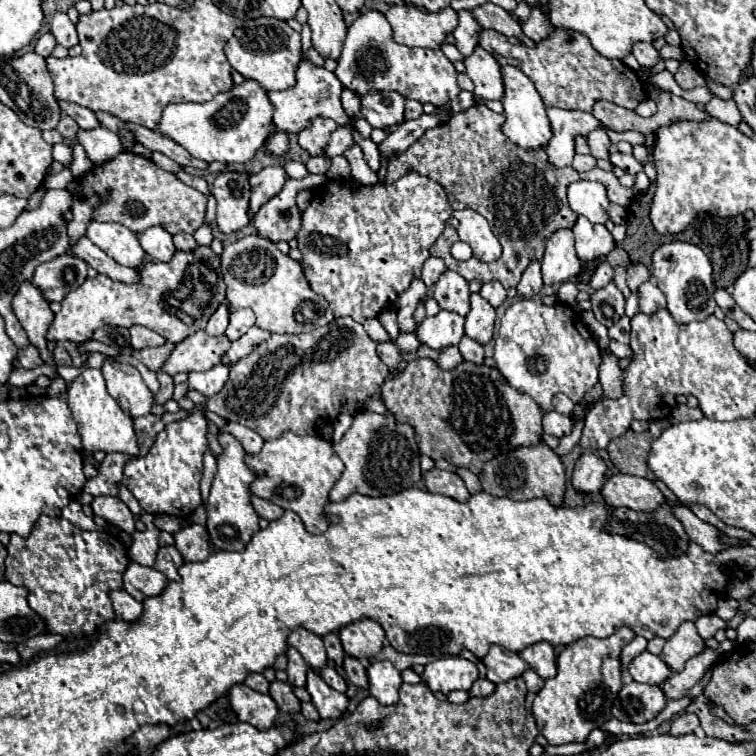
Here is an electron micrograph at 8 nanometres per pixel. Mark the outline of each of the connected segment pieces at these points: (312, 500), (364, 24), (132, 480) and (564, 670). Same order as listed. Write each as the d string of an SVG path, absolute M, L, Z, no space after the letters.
M284 433L274 441L266 441L262 451L254 457L246 455L246 463L252 471L264 475L262 481L254 481L250 491L262 499L268 499L282 509L292 509L298 513L310 533L324 533L330 525L340 521L336 515L328 515L324 511L330 489L340 479L344 471L344 463L332 449L332 443L326 441L322 435L292 435Z
M378 9L362 11L348 27L344 49L334 75L346 89L358 93L360 97L364 97L364 93L396 91L404 99L414 99L422 105L432 103L434 107L442 107L460 93L460 87L456 83L458 71L454 69L452 61L442 51L418 47L412 49L396 43L392 37L392 25L388 25L388 19Z
M202 411L192 413L184 421L166 425L164 433L156 435L150 451L140 459L130 459L124 465L124 487L138 499L142 509L152 515L172 515L188 519L202 503L200 479L202 479L202 455L208 449L206 441L206 417Z
M620 627L606 639L584 637L564 647L564 651L558 655L558 675L544 683L532 703L536 725L550 745L566 745L574 741L580 743L592 729L600 727L612 717L610 707L622 687L620 653L632 637L632 629Z

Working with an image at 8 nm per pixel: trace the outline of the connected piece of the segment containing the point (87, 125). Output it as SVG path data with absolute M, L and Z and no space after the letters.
M60 101L60 109L66 115L70 115L80 125L80 129L94 129L94 127L100 125L96 115L90 109L86 109L86 107L80 107L80 105L70 103L70 101Z

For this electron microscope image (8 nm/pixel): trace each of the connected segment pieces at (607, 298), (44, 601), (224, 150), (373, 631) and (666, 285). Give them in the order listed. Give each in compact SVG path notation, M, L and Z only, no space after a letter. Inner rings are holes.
M608 283L604 289L598 289L592 293L590 297L592 303L592 311L596 315L596 319L600 323L604 323L606 327L612 327L622 315L624 315L624 295L622 291L616 287L616 283Z
M42 515L28 539L16 533L10 537L8 557L6 557L6 579L14 585L24 585L30 589L28 603L38 615L46 619L50 633L92 635L98 631L98 627L104 621L114 619L112 601L108 597L108 591L122 589L122 573L130 563L128 551L126 551L126 545L112 533L84 531L66 519L60 519L60 521L58 519L60 517Z
M246 79L242 85L234 85L230 91L218 93L212 101L206 103L172 103L162 111L162 121L156 131L172 137L180 143L192 157L202 159L206 163L246 163L256 151L266 143L272 129L272 101L268 101L268 91L252 79Z
M358 619L340 629L340 641L346 655L356 659L372 659L380 653L384 645L386 633L378 621L372 619Z
M672 241L660 245L652 255L652 275L658 281L658 287L668 299L668 311L678 323L702 321L714 313L714 281L712 281L712 263L706 253L690 243Z

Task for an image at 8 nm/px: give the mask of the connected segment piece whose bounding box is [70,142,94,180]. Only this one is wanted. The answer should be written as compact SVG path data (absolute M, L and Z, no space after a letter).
M78 142L73 144L73 157L74 160L70 165L70 170L73 177L79 180L94 168L94 164L88 159L83 147Z

